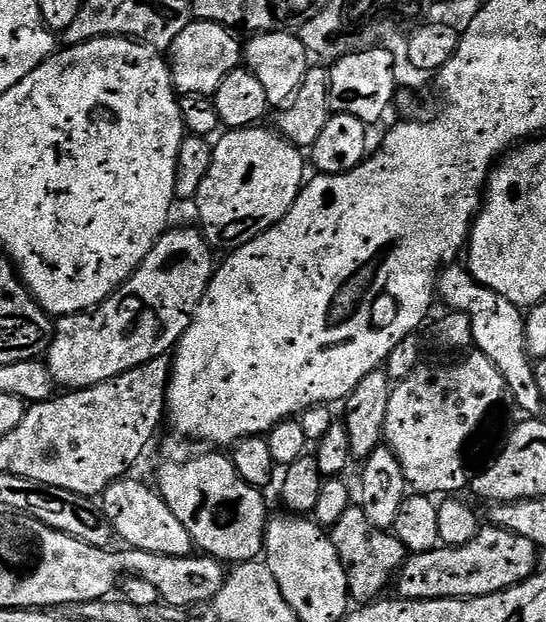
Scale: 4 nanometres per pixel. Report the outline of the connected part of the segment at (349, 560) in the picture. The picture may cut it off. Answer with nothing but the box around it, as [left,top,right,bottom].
[328,505,408,605]

